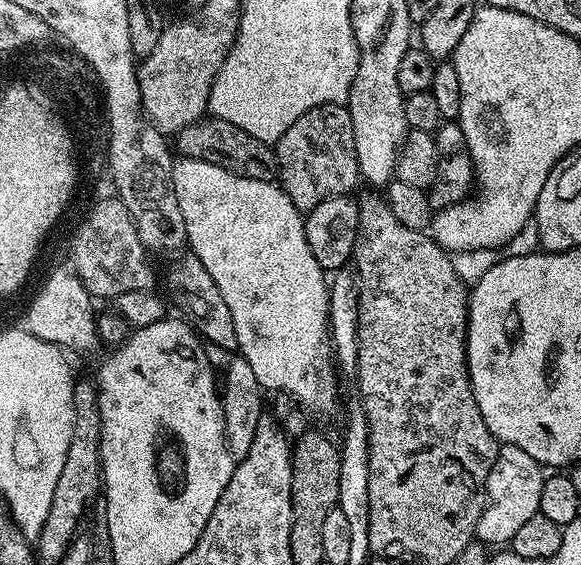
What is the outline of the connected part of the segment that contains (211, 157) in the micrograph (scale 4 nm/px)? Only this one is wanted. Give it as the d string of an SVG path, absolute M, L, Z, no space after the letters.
M214 116L189 124L177 135L179 141L178 153L185 158L205 160L209 164L217 164L217 168L225 168L237 176L245 176L249 180L265 180L275 182L279 173L279 165L275 159L275 151L270 145Z

